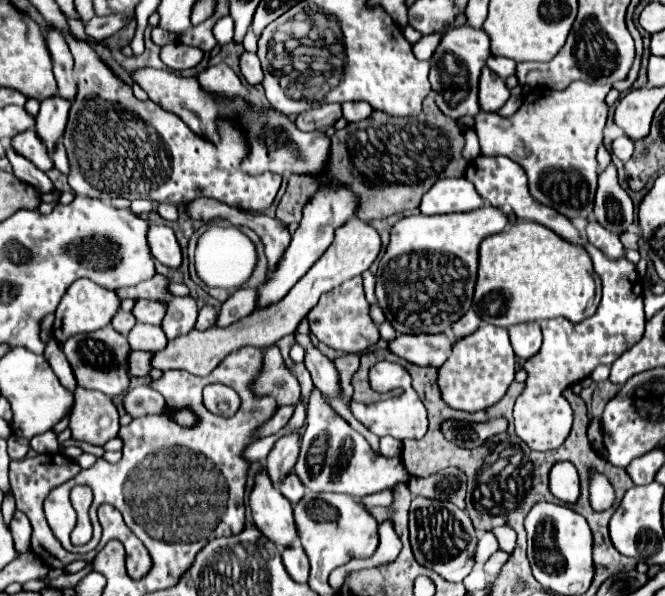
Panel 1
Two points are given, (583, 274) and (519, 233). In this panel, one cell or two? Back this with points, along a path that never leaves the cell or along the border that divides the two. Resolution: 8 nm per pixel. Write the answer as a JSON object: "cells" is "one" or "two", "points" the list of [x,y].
{"cells":"one","points":[[545,264]]}

